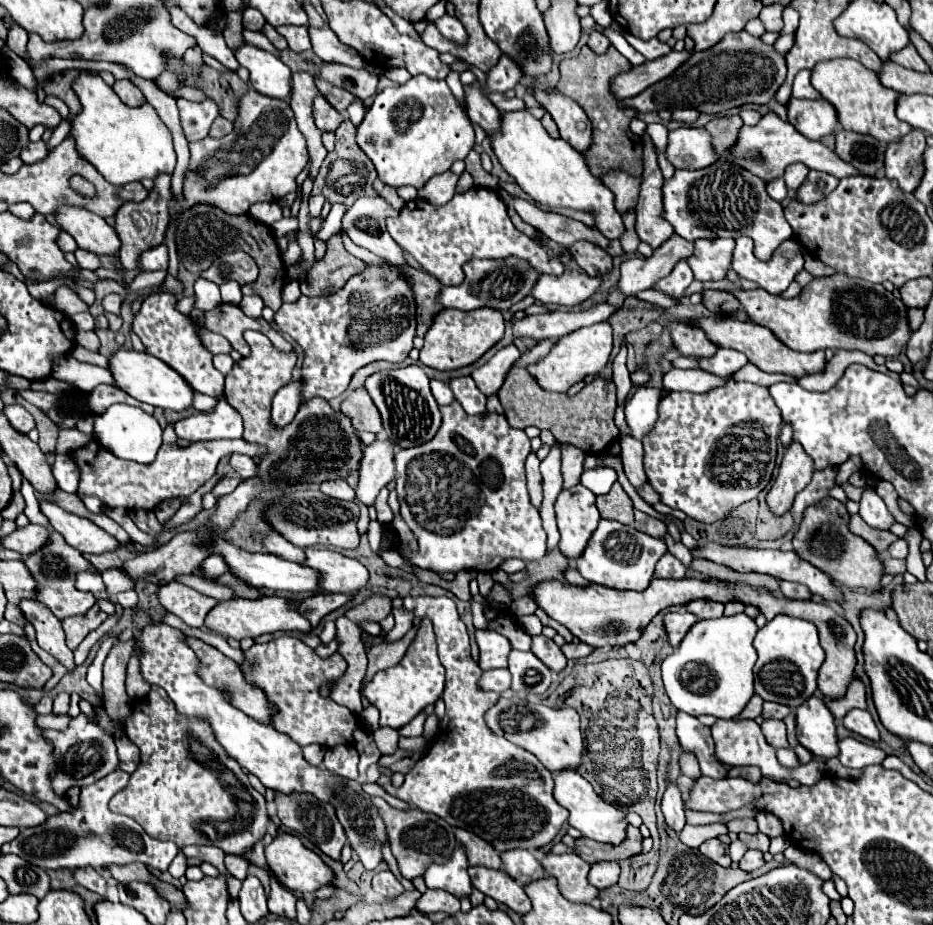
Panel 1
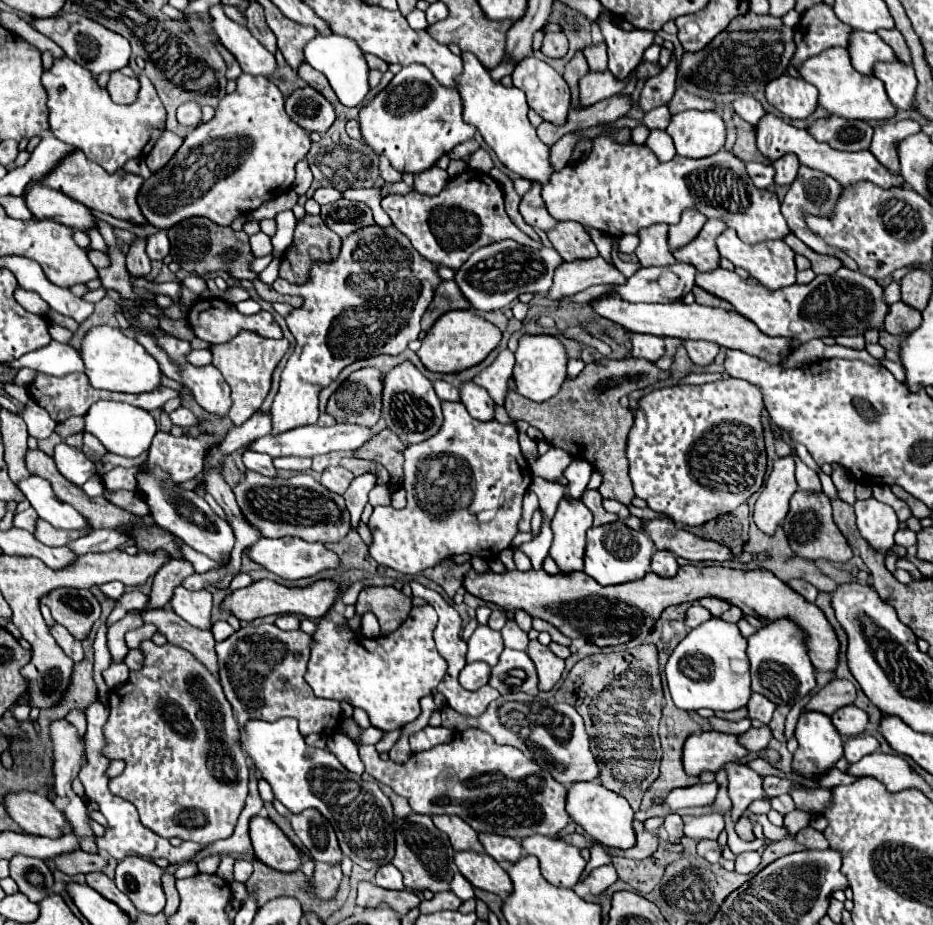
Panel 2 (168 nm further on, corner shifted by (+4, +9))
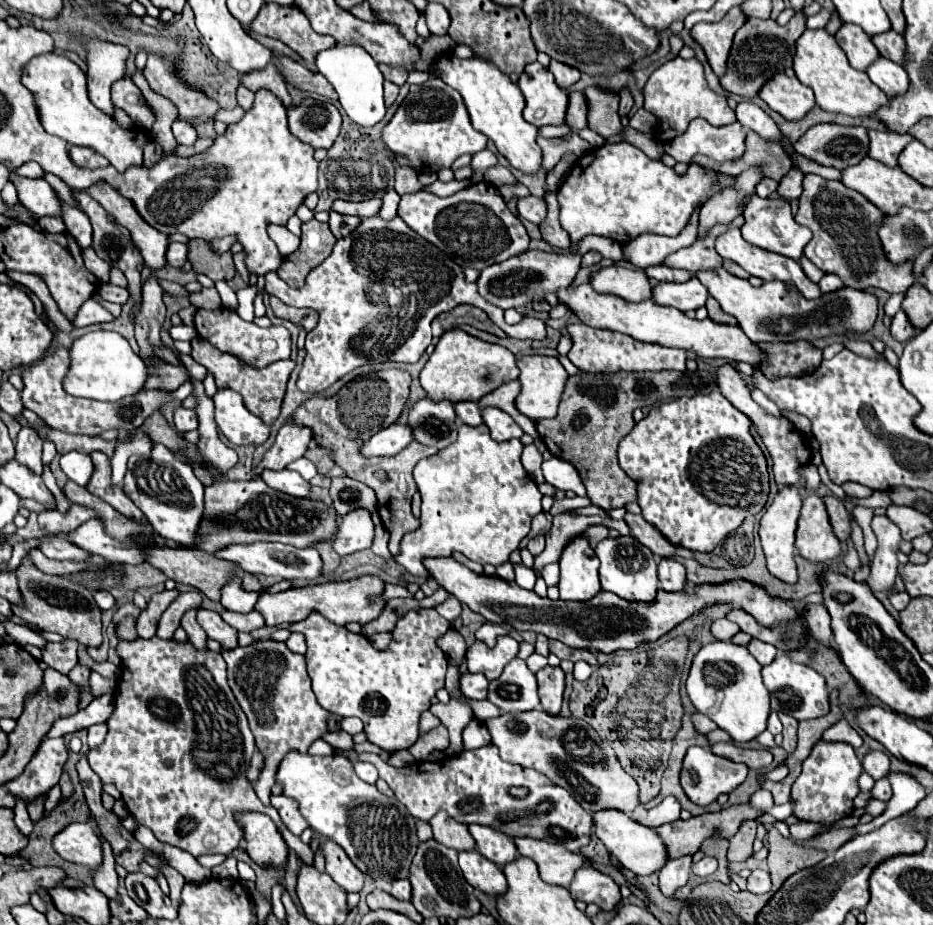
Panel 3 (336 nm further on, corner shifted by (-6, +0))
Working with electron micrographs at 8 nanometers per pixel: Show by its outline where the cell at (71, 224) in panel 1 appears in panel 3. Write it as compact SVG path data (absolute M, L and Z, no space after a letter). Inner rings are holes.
M13 173L11 181L17 187L19 201L31 213L35 213L37 217L63 217L61 199L45 179L27 179Z

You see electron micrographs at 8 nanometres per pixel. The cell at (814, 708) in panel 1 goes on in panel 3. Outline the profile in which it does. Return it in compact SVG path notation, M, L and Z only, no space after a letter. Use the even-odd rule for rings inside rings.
M819 741L815 743L811 755L803 763L801 775L795 779L791 787L791 797L795 801L795 815L805 821L821 821L833 823L839 817L845 817L853 809L853 799L859 793L857 777L861 775L863 767L855 755L855 749L845 743L829 743Z

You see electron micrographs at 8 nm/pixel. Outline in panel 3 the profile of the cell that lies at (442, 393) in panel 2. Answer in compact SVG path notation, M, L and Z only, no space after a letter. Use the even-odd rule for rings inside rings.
M459 401L459 403L455 403L455 413L457 413L457 417L459 417L465 425L477 427L477 425L483 423L479 405L473 403L473 401Z

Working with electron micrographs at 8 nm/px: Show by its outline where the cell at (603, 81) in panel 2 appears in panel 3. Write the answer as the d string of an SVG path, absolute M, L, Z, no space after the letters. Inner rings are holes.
M581 91L569 93L569 107L567 107L567 125L573 131L587 127L587 101L583 99Z

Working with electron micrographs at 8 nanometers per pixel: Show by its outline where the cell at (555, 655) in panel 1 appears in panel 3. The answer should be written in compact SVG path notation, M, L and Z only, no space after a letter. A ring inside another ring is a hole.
M543 667L537 671L537 685L539 685L539 697L543 711L551 715L559 715L561 701L563 701L563 689L565 689L565 671L561 667Z

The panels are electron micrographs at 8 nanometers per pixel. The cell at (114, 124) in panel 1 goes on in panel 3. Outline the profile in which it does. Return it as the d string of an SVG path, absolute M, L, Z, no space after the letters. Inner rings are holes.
M59 53L39 55L31 59L31 63L23 69L23 85L35 93L39 117L43 119L43 127L47 129L47 133L61 137L71 145L91 147L93 151L109 159L109 163L119 171L143 165L143 149L149 139L145 135L139 135L141 129L121 127L115 117L99 111L91 103L87 95L87 77L77 63Z

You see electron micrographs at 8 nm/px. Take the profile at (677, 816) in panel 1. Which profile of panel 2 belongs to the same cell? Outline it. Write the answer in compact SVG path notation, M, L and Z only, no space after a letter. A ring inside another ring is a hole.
M669 814L665 818L663 828L669 834L669 842L671 844L679 844L681 842L681 838L683 838L683 820L681 820L679 814Z

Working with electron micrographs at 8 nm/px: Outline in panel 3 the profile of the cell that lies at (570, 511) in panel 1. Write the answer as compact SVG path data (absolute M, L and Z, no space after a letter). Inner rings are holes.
M585 533L577 535L563 549L559 559L561 579L559 579L559 597L565 601L587 601L601 591L599 587L599 559L589 545Z

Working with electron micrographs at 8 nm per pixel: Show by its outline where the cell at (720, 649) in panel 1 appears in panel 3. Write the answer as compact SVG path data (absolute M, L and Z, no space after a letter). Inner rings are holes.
M713 641L703 645L693 657L689 677L685 681L693 707L713 719L721 729L731 733L735 741L751 741L767 727L769 691L761 679L761 663L743 645Z

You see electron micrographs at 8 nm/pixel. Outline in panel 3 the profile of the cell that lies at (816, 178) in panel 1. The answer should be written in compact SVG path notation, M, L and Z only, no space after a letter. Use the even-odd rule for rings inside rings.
M813 173L805 175L803 195L799 197L799 211L795 215L795 221L809 227L813 233L813 239L805 245L805 257L821 271L839 275L847 287L879 287L889 293L901 293L907 291L911 283L915 283L911 265L891 265L885 259L877 237L877 223L881 219L883 213L861 193L847 189L839 181L827 181Z

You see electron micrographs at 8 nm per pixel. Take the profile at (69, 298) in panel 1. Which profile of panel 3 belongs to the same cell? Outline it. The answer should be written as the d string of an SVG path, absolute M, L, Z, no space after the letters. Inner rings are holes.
M101 285L99 287L99 293L101 293L101 297L105 299L105 301L113 301L113 303L119 303L119 305L123 305L127 299L129 299L129 293L127 293L127 289L123 289L123 287L115 287L115 285Z

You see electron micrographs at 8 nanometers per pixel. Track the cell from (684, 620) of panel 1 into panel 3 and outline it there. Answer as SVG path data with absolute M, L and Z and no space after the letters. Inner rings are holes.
M717 619L717 621L713 621L713 625L711 625L711 633L713 633L715 639L729 641L735 633L739 633L739 625L737 625L737 623L731 623L729 619Z

